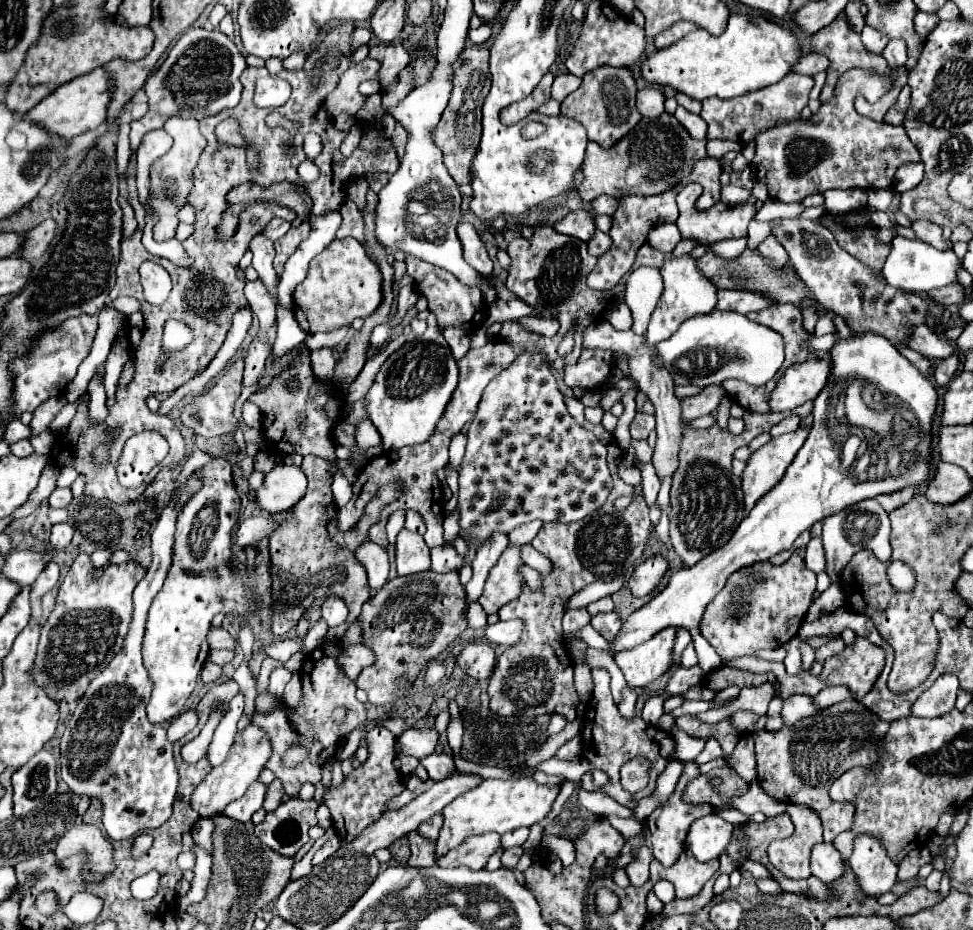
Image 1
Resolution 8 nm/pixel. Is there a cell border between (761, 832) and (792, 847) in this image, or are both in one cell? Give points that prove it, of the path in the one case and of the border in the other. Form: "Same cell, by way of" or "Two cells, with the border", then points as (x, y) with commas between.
Two cells, with the border (774, 871), (773, 865), (767, 856), (768, 847), (775, 840), (787, 839), (794, 833), (795, 827), (792, 821)

